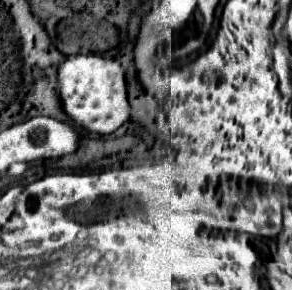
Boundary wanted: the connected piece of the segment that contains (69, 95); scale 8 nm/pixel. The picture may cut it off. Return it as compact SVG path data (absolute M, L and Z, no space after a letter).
M73 54L61 60L55 68L55 90L59 94L63 112L71 118L71 122L87 130L91 134L111 134L129 118L129 102L125 92L125 70L115 60L105 60L101 56L85 56L85 54Z

